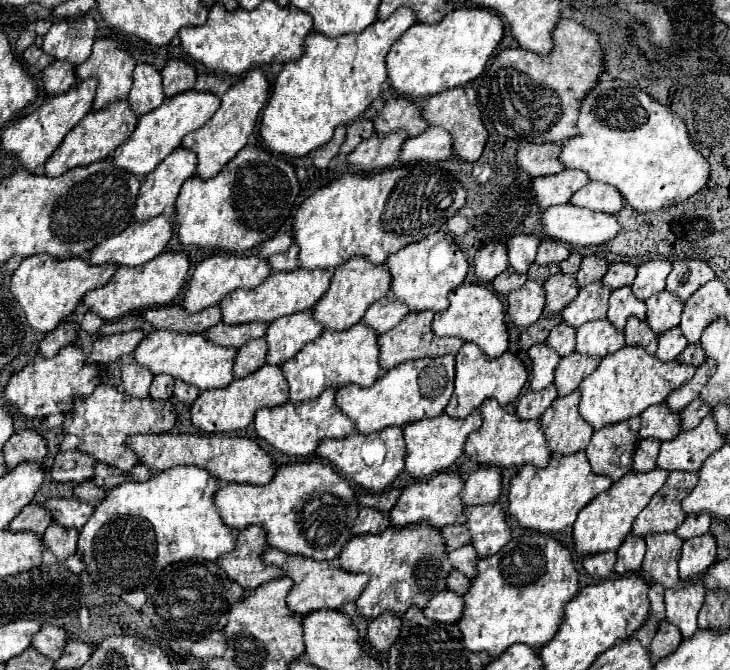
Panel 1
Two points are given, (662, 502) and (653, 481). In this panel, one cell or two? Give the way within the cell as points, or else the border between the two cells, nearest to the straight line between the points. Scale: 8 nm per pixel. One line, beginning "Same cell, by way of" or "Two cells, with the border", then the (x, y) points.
Two cells, with the border (631, 533), (638, 514), (650, 503), (653, 495), (664, 486), (670, 471)

